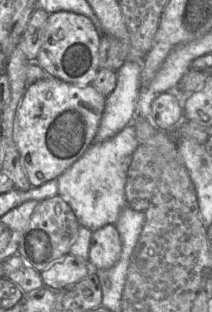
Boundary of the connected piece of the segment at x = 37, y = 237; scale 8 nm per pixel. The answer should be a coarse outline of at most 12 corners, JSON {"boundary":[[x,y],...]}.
{"boundary":[[59,195],[40,201],[17,254],[38,272],[69,254],[80,224]]}

